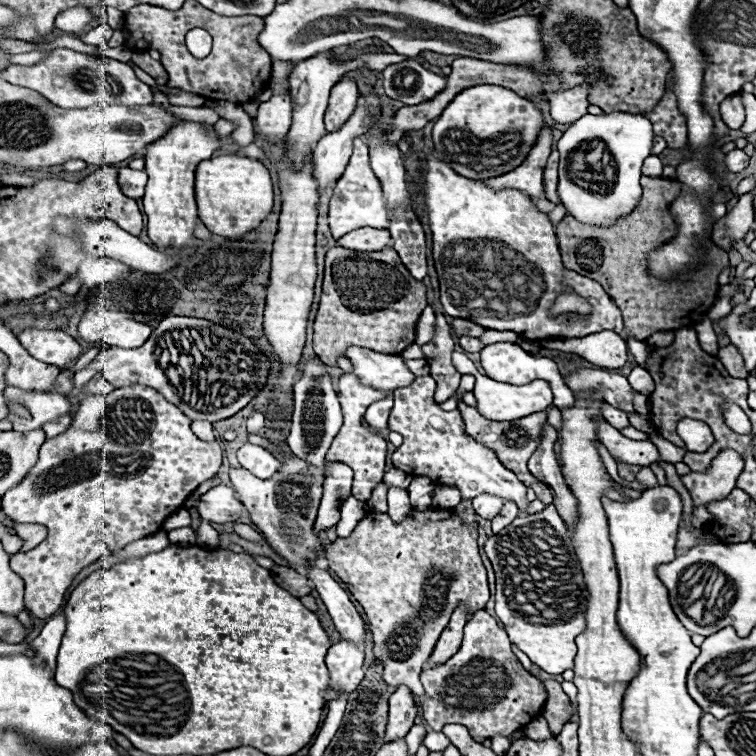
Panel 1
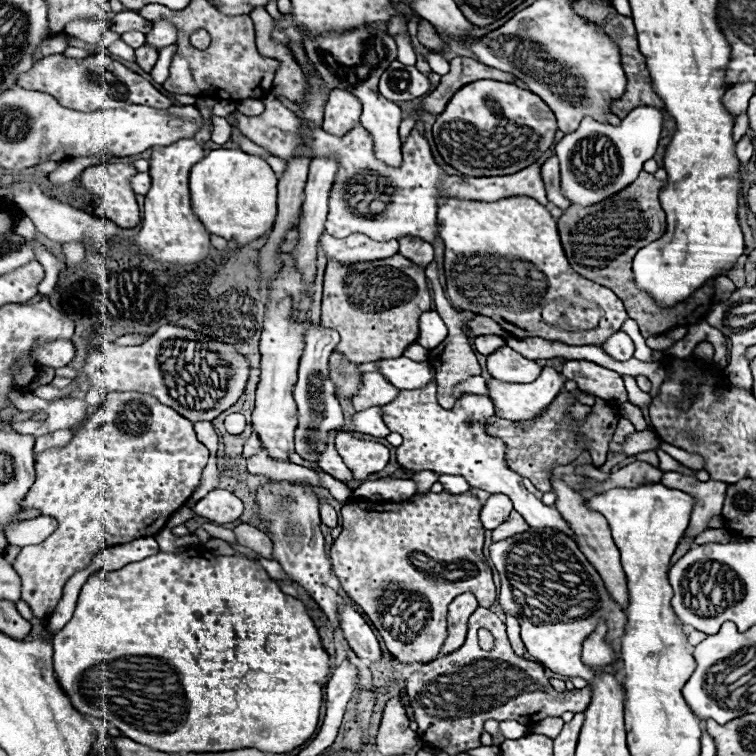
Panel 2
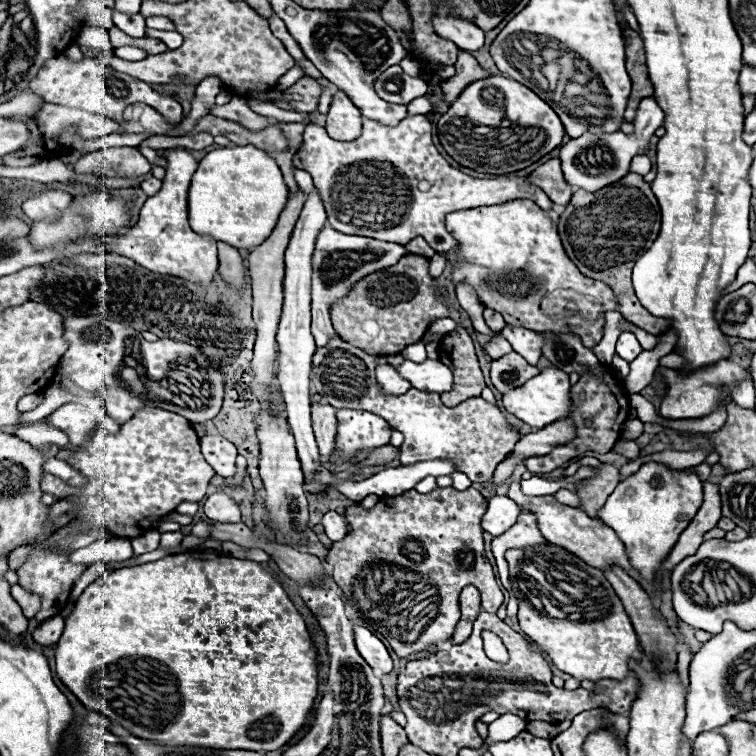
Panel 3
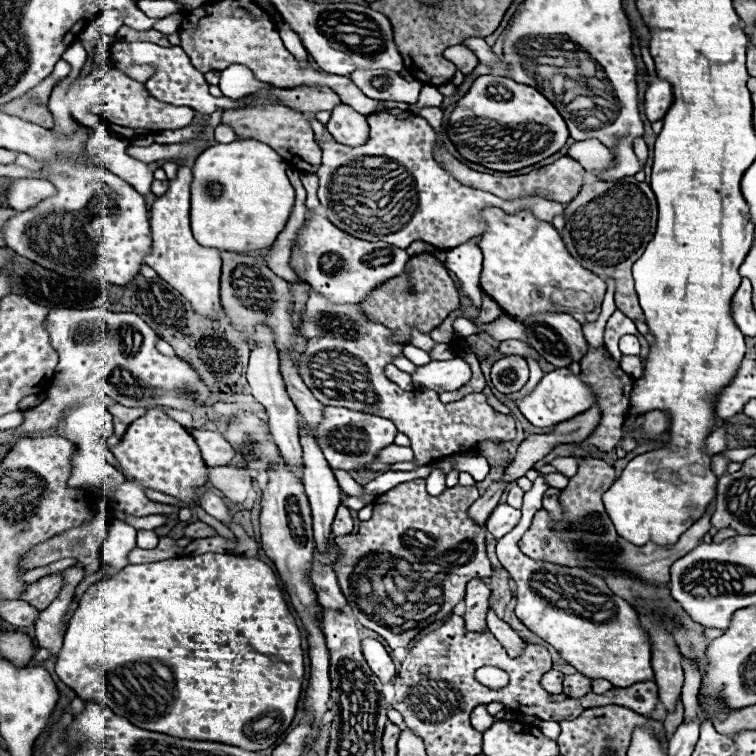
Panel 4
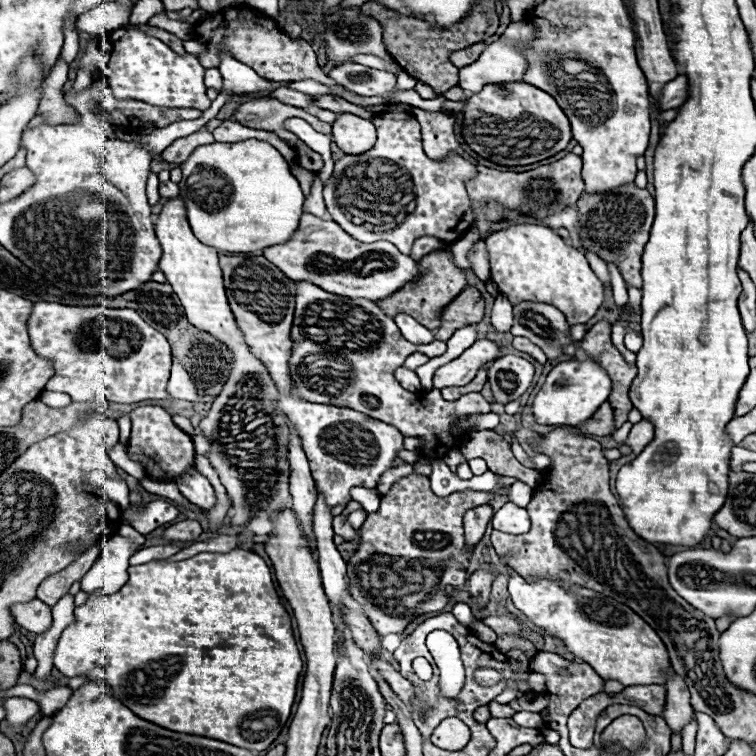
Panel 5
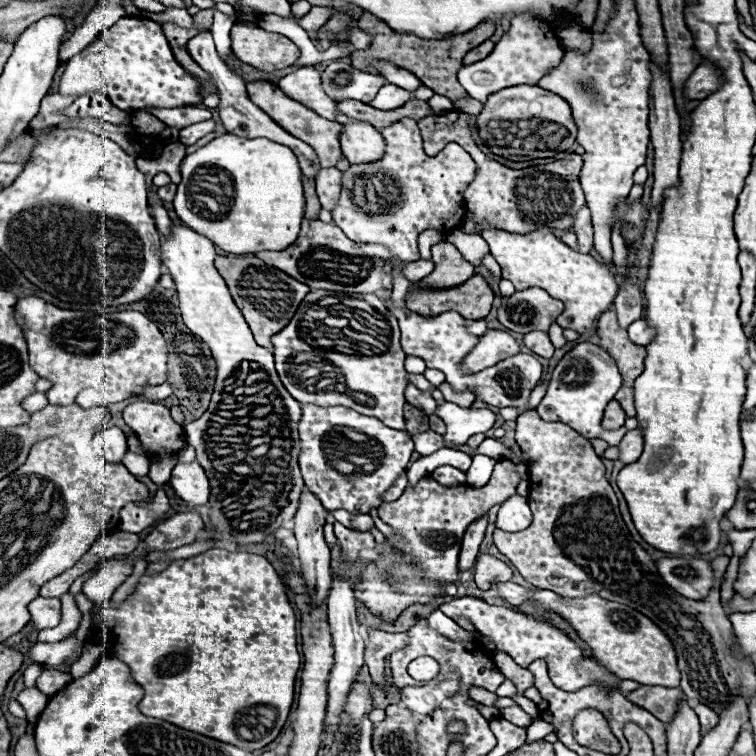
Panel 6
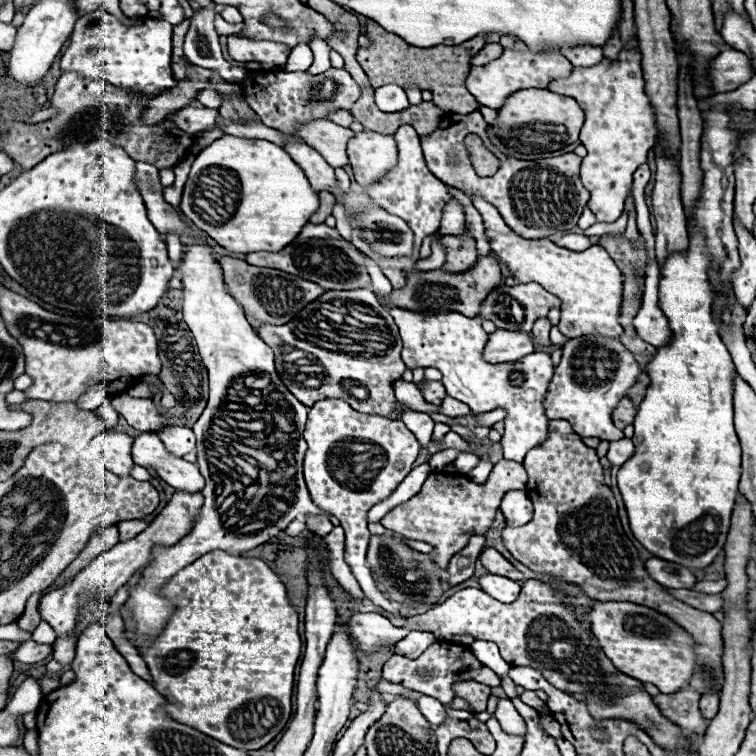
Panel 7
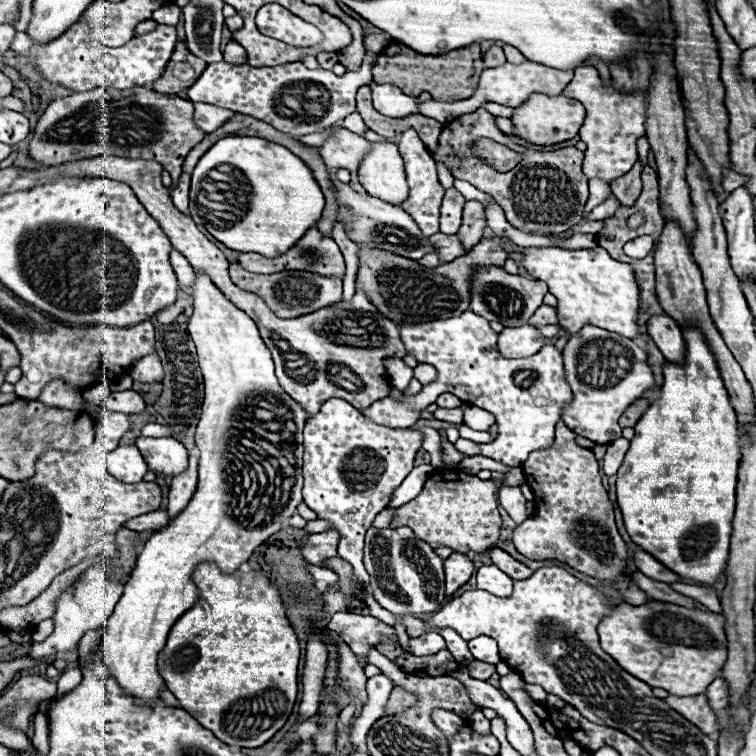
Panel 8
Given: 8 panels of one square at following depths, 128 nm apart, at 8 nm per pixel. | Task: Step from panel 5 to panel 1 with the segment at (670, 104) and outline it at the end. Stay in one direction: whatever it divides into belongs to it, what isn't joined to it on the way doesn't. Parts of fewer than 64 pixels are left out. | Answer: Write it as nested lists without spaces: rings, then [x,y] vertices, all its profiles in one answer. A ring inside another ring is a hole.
[[[610,112],[600,116],[584,114],[580,120],[576,120],[558,140],[560,152],[558,196],[560,204],[568,210],[568,214],[584,224],[612,226],[620,216],[632,212],[632,208],[636,208],[642,196],[640,168],[644,158],[650,156],[652,138],[654,138],[652,124],[648,122],[648,118],[640,114],[624,112]],[[586,184],[596,184],[594,190],[610,192],[598,194],[592,192],[592,186]]]

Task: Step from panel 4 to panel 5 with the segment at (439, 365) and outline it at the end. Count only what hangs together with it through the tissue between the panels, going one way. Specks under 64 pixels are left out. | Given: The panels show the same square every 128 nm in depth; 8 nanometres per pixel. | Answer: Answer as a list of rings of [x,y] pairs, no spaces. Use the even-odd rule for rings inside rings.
[[[476,340],[458,358],[440,366],[434,372],[432,386],[438,390],[448,386],[464,386],[476,376],[478,368],[482,368],[486,362],[494,360],[496,356],[498,356],[498,344],[494,344],[492,340]]]

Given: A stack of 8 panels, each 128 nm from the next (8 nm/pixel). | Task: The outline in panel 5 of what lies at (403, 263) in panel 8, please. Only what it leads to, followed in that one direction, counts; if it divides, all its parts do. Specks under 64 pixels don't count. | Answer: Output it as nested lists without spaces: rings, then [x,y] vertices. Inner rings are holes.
[[[476,288],[460,292],[442,312],[442,326],[434,332],[436,340],[446,342],[458,328],[478,324],[484,318],[484,298]]]

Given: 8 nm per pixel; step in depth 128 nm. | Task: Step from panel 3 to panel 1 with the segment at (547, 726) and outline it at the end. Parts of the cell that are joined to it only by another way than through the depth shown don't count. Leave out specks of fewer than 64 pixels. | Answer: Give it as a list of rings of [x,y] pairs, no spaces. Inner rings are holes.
[[[548,680],[544,684],[546,684],[546,690],[548,690],[548,702],[544,706],[544,714],[542,716],[548,720],[548,726],[550,726],[552,734],[560,734],[564,724],[576,720],[576,716],[572,712],[572,702],[564,694],[560,682]]]

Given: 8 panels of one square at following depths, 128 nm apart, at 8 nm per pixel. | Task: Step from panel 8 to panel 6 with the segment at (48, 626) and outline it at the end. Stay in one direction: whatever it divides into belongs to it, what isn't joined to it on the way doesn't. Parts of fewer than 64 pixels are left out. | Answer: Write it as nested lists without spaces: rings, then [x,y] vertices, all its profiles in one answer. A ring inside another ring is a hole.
[[[64,594],[60,596],[60,602],[62,602],[62,618],[60,618],[60,624],[52,630],[40,630],[38,632],[38,642],[60,642],[64,640],[66,636],[70,636],[72,632],[78,630],[78,624],[82,620],[82,614],[74,602],[74,596],[72,594]]]

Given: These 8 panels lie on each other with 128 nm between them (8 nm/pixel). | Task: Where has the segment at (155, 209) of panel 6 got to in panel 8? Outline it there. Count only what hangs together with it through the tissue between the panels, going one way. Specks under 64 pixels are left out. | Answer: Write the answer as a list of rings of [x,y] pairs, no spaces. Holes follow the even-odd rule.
[[[172,250],[170,252],[170,262],[172,262],[172,268],[178,276],[178,284],[180,286],[192,286],[194,282],[194,270],[190,266],[190,262],[184,258],[184,254],[180,254],[178,250]]]

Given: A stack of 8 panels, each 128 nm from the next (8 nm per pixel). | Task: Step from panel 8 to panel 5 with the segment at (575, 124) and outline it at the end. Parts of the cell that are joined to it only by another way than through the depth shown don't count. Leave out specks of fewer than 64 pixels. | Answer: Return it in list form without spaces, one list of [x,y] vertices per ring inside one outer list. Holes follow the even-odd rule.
[[[486,84],[464,106],[462,138],[472,152],[500,166],[526,166],[554,156],[572,140],[570,122],[556,100],[544,90],[526,84]]]

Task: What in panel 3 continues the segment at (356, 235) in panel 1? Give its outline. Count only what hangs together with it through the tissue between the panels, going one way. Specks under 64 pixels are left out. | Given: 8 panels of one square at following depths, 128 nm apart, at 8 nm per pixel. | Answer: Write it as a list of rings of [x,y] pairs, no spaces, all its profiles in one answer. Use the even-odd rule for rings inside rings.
[[[328,224],[320,230],[316,240],[316,250],[312,256],[312,268],[314,268],[314,282],[312,282],[312,336],[316,342],[316,348],[328,344],[330,338],[336,336],[332,324],[330,324],[330,304],[338,298],[342,298],[350,286],[364,278],[370,272],[376,272],[380,268],[388,268],[396,264],[404,256],[404,246],[392,244],[392,242],[380,242],[366,236],[350,236],[340,234],[332,230]]]

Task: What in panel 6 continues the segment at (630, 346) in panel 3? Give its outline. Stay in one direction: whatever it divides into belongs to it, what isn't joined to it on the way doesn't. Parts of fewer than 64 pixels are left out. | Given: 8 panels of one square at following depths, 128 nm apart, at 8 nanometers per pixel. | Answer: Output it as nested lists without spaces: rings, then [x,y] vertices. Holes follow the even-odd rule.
[[[640,318],[640,320],[636,320],[634,324],[628,326],[628,338],[630,338],[634,344],[638,344],[638,346],[646,346],[646,344],[654,338],[652,334],[654,334],[654,332],[652,332],[652,328],[646,324],[644,318]]]

